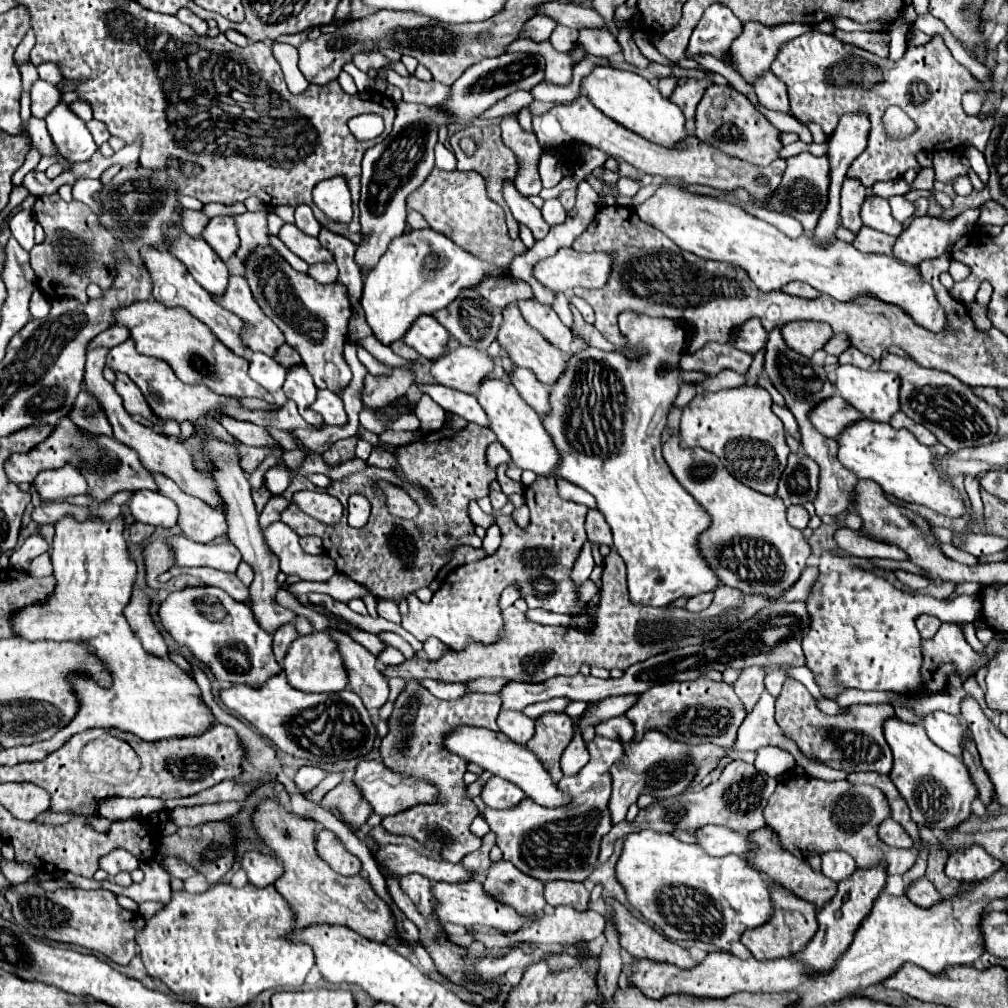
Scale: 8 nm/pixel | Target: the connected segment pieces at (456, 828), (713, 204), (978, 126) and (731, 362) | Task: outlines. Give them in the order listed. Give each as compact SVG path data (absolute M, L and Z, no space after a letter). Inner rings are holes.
M408 681L406 691L396 699L394 713L388 719L390 731L380 743L380 755L386 767L392 771L400 771L410 777L428 779L434 783L440 791L440 803L436 805L416 805L400 815L384 817L382 827L396 835L410 835L416 841L420 841L426 849L442 853L442 857L450 863L460 863L468 853L480 849L480 839L470 833L470 823L478 815L478 809L470 797L466 797L466 783L464 773L468 767L468 761L458 757L456 753L450 753L444 745L444 739L450 731L454 731L460 725L470 727L484 727L498 731L496 717L500 713L502 699L500 695L482 695L482 693L470 693L460 701L442 701L436 699L432 693L428 693L424 687L418 685L418 681Z
M666 181L654 197L634 207L634 211L644 223L670 237L680 249L702 259L724 261L744 269L764 293L778 291L790 281L802 281L838 301L854 301L862 295L868 295L884 303L892 303L912 317L916 325L934 333L940 333L948 327L946 311L938 303L932 285L922 279L916 267L904 265L890 255L864 255L850 243L838 239L818 243L806 233L802 233L798 239L790 239L774 225L748 215L736 205L722 203L714 197L692 195L670 181Z
M810 31L810 37L796 37L786 43L786 52L780 52L771 71L784 81L790 99L790 113L804 123L818 123L826 135L834 133L838 119L846 111L868 111L871 131L866 149L852 163L846 177L860 181L870 189L878 181L900 179L908 169L920 171L916 163L918 151L956 149L960 143L970 141L978 151L984 151L992 131L994 113L986 119L968 117L962 109L962 95L974 85L986 97L982 83L974 81L970 71L960 65L942 39L932 39L922 47L908 47L898 61L880 59L874 53L842 43L834 35ZM898 105L916 123L916 131L908 139L892 139L882 127L886 107Z
M708 343L694 355L684 355L680 359L682 371L704 371L708 375L716 375L722 369L732 369L740 375L748 373L752 363L752 355L736 349L732 343Z

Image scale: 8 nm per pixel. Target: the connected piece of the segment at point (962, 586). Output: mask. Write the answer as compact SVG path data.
M965 582L960 583L957 585L956 589L952 593L952 595L949 597L949 599L956 598L958 596L968 594L973 595L977 594L979 592L979 584L976 582Z

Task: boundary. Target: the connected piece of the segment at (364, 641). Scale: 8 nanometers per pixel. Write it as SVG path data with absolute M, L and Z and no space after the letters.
M338 623L340 627L344 627L346 631L350 631L350 635L361 643L364 647L366 647L372 654L380 655L380 652L383 651L386 645L376 637L376 635L372 635L372 633L366 633L366 631L358 631L358 629L352 629L352 627L348 627L348 625L344 625L344 623Z

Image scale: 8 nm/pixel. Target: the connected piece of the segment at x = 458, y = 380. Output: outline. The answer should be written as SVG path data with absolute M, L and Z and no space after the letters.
M456 347L442 355L438 363L432 363L432 375L436 383L470 395L476 395L480 383L488 379L492 371L492 357L472 347Z

